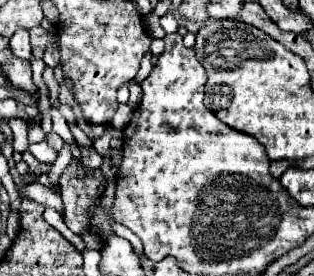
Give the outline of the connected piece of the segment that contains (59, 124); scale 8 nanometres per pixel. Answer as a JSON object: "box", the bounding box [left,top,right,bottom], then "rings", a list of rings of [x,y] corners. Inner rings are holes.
{"box":[50,107,74,145],"rings":[[[51,107],[50,115],[53,122],[52,130],[58,134],[65,143],[73,145],[74,139],[72,133],[69,130],[66,120],[60,114],[59,108]]]}

